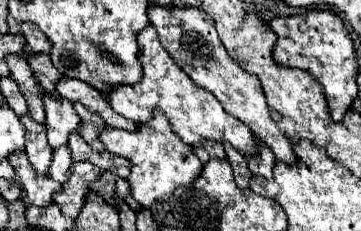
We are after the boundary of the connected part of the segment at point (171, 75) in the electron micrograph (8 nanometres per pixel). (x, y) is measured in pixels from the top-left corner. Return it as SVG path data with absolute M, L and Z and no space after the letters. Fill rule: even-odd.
M152 25L138 35L138 47L140 47L138 59L144 69L142 79L134 85L116 87L110 95L106 95L108 103L116 113L124 115L126 119L132 119L134 123L146 123L154 117L154 111L160 109L172 123L174 133L192 147L198 147L206 141L214 141L214 143L230 143L236 151L240 151L246 157L258 155L260 141L252 133L252 129L246 127L240 119L226 113L210 91L196 87L196 83L166 53Z

